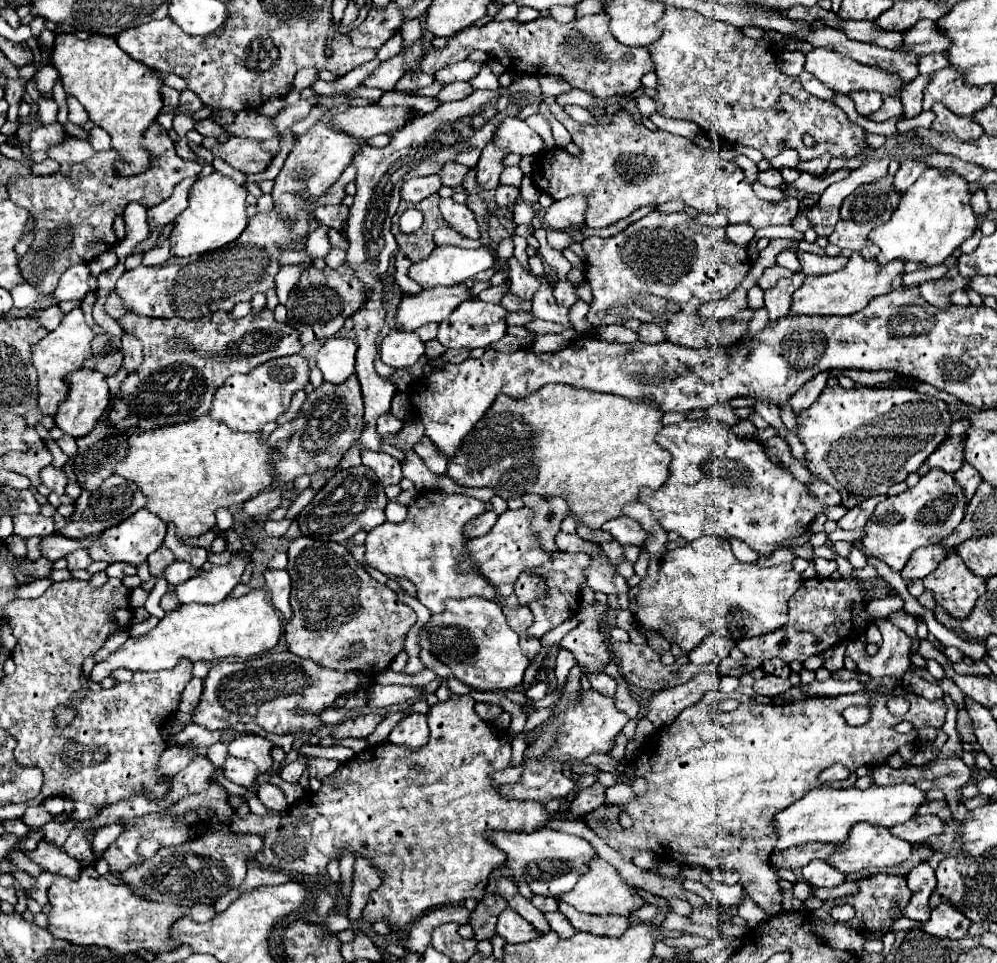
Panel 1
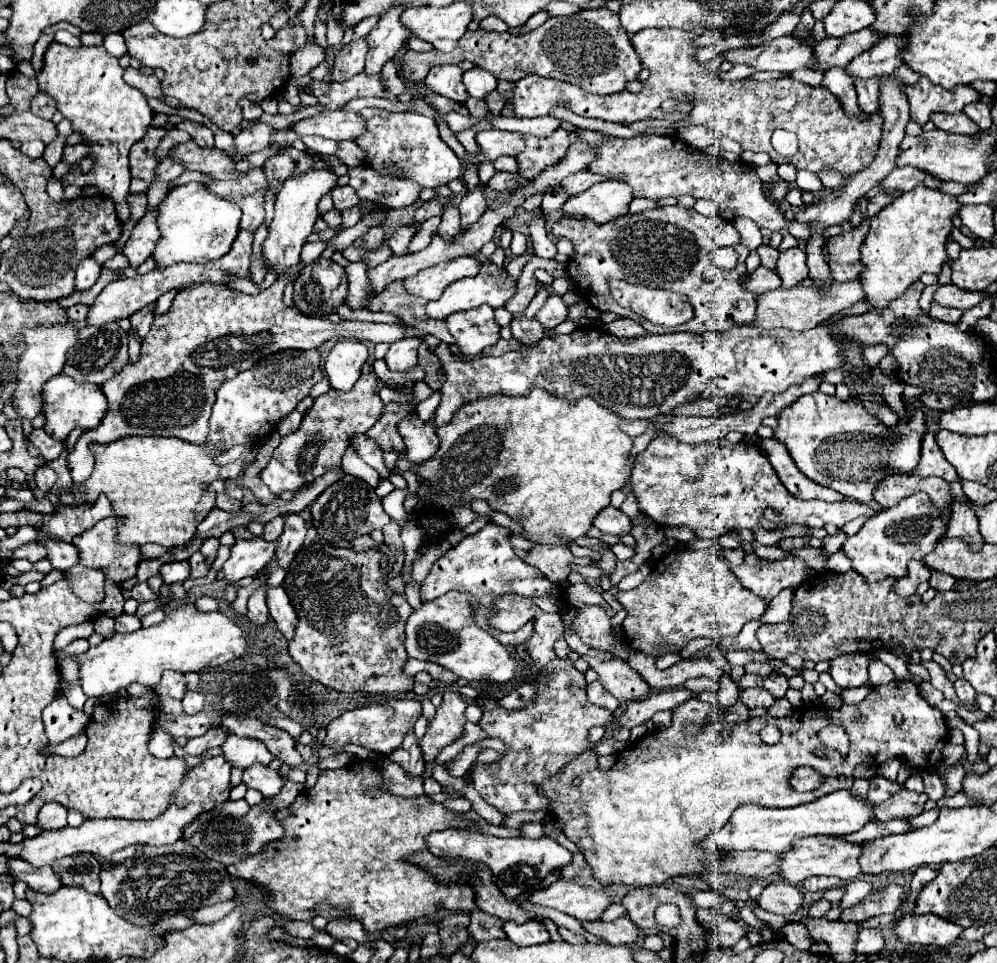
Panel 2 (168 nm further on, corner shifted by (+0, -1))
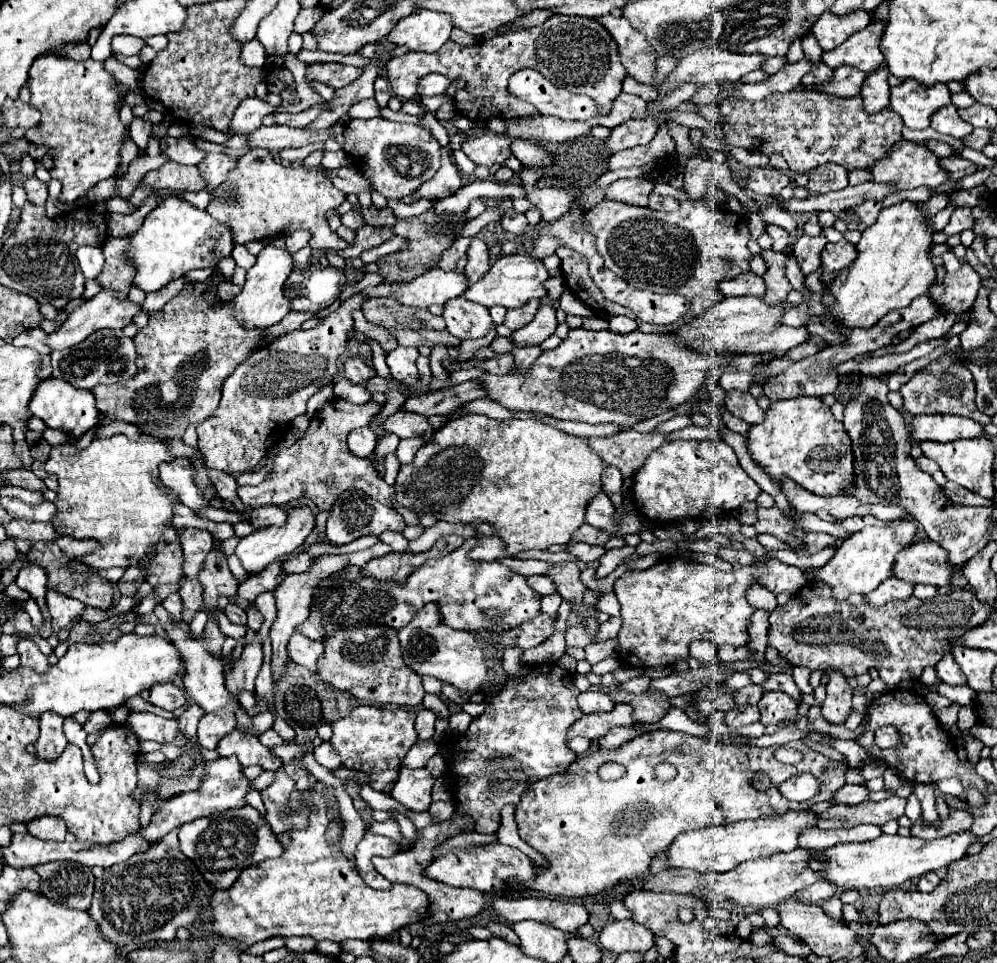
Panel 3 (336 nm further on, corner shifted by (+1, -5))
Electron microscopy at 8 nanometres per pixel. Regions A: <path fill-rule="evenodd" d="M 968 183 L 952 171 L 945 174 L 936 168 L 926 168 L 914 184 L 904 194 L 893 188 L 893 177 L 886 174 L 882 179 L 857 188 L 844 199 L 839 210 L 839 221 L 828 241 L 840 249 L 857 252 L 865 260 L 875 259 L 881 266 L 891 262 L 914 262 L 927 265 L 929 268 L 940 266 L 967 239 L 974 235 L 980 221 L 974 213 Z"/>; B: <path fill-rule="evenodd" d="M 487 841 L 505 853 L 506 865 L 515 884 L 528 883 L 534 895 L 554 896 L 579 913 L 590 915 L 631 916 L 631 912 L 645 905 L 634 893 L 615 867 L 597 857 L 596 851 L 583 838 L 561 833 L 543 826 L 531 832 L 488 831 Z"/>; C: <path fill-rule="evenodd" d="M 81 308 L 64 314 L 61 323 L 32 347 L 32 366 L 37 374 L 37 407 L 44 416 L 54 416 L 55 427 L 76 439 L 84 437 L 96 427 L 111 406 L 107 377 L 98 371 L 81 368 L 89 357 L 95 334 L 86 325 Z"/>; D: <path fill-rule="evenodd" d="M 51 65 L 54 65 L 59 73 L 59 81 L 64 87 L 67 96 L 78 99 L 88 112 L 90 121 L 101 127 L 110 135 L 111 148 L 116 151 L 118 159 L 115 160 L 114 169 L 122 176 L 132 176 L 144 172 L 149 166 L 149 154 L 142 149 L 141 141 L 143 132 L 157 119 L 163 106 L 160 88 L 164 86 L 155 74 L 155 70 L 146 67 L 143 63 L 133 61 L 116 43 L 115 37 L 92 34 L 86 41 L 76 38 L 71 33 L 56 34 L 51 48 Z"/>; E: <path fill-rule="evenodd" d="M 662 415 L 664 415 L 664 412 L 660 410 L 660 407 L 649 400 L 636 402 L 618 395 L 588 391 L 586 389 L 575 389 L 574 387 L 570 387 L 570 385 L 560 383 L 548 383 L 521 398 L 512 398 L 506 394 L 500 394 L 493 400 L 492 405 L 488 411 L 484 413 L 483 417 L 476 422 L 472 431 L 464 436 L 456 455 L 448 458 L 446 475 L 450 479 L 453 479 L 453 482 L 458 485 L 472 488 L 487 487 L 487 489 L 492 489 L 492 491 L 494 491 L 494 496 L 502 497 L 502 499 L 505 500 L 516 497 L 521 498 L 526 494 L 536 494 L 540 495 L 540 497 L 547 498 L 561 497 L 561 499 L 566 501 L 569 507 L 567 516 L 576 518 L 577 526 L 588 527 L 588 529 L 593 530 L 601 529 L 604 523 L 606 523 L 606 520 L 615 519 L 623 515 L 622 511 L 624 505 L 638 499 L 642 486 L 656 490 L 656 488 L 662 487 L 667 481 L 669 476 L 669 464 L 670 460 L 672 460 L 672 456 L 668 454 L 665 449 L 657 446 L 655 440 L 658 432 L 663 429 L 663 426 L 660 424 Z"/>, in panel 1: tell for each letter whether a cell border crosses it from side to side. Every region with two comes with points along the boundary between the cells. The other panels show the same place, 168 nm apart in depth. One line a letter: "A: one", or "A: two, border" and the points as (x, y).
A: two, border (902, 194), (887, 220), (875, 226), (867, 234), (867, 237), (878, 248), (875, 258)
B: two, border (597, 857), (587, 863), (587, 870), (576, 880), (570, 890), (560, 892), (556, 896)
C: two, border (81, 368), (72, 371), (66, 377), (67, 391), (65, 397), (57, 405), (53, 415)
D: one
E: one

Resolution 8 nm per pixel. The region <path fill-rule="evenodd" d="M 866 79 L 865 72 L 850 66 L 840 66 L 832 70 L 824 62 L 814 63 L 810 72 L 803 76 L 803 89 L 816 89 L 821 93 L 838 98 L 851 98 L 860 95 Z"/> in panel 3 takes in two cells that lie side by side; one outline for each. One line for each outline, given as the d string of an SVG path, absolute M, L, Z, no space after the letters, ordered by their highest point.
M824 62L814 63L810 72L803 76L801 86L824 84L831 78L833 70L828 68Z
M840 66L833 70L831 78L824 84L802 85L803 89L816 89L821 93L838 98L851 98L860 95L860 89L866 79L865 72L850 66Z

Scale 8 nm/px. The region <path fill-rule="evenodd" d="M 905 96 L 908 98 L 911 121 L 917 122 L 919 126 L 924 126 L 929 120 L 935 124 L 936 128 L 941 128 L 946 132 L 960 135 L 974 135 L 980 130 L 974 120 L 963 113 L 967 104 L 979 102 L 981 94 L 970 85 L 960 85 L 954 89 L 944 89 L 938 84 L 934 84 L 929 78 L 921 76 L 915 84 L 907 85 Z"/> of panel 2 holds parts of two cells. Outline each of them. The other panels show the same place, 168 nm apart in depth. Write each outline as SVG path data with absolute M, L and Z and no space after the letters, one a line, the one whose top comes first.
M921 76L915 84L907 85L905 96L909 102L911 121L924 126L934 112L945 115L963 113L967 104L979 102L981 94L970 85L944 89Z
M934 112L930 115L929 120L932 120L936 128L953 132L953 134L974 135L980 130L974 120L971 120L964 113L945 115L941 112Z

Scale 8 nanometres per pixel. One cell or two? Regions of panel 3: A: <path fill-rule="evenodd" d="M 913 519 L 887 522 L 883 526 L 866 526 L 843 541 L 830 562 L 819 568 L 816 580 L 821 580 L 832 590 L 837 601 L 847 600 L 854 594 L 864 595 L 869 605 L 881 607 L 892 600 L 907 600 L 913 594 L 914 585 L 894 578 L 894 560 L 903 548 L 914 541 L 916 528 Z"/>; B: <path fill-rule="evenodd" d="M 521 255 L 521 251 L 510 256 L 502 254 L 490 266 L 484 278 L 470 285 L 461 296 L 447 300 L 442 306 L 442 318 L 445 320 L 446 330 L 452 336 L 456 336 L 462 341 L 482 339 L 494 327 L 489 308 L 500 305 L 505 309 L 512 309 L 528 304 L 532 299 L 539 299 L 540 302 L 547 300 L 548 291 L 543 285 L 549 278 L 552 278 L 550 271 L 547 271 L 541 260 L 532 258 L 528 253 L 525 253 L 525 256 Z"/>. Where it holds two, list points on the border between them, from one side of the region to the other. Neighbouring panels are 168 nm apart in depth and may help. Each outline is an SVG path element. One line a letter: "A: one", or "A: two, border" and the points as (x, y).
A: two, border (892, 573), (889, 578), (864, 595)
B: two, border (461, 295), (466, 299), (481, 303), (488, 309)

